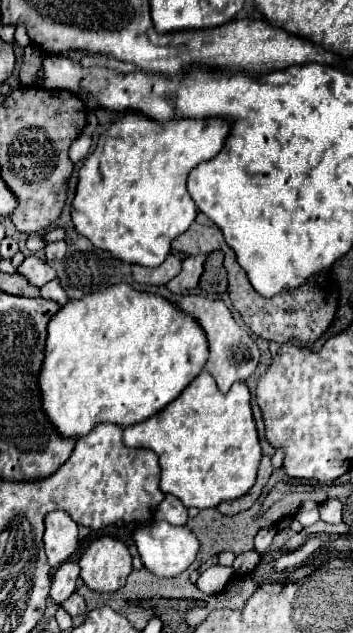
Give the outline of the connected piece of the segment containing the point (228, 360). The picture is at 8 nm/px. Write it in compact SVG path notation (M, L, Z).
M188 294L188 296L182 296L182 300L178 304L180 304L180 310L198 318L200 326L206 330L206 336L210 342L210 358L206 362L206 370L210 374L214 374L216 384L222 392L228 392L234 382L246 380L256 370L256 364L260 358L258 346L250 338L250 334L236 324L232 312L226 308L226 304L222 300L210 300L202 294Z

